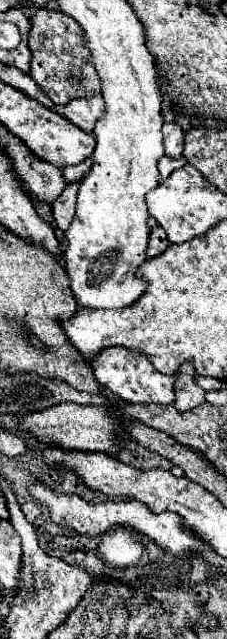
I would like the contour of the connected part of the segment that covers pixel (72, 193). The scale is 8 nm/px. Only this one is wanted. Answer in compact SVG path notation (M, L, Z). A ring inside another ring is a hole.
M70 183L70 189L66 189L66 193L62 193L62 197L58 197L58 201L54 201L54 205L52 205L56 227L60 231L66 231L74 219L76 191L78 191L78 183Z

